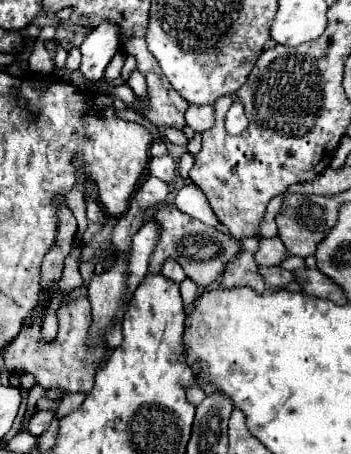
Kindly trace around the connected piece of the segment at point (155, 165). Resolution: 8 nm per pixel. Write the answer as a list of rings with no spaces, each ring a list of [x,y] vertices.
[[[171,154],[161,156],[161,158],[151,158],[149,174],[157,176],[157,178],[161,178],[165,182],[175,182],[175,178],[177,178],[177,162],[173,160]]]

